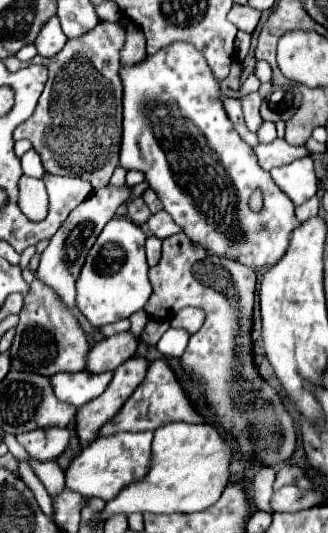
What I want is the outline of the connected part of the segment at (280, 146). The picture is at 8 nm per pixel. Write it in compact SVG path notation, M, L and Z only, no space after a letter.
M275 139L269 145L263 145L263 143L257 145L255 155L259 159L259 165L265 171L269 171L273 167L279 167L279 165L287 165L287 163L299 159L299 157L311 157L311 153L305 145L295 147L295 145L289 145L285 139Z

